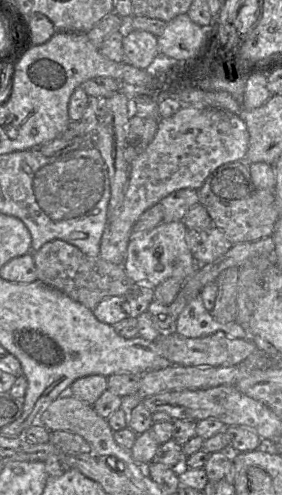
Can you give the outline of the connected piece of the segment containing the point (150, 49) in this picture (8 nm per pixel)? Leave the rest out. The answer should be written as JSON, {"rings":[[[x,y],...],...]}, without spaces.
{"rings":[[[133,30],[124,36],[123,50],[123,63],[145,70],[158,55],[157,37],[147,31]]]}

